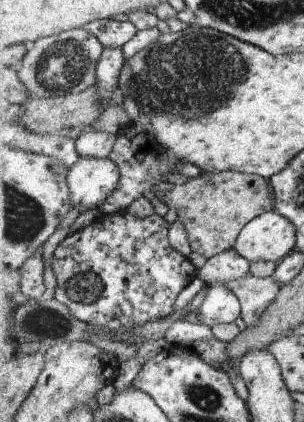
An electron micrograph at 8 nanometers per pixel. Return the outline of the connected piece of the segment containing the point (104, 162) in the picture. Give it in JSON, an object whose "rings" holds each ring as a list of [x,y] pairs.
{"rings":[[[79,157],[68,175],[73,206],[81,213],[99,209],[117,191],[121,179],[121,169],[113,159]]]}

